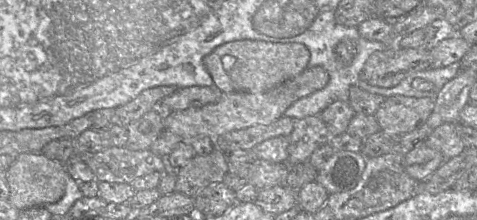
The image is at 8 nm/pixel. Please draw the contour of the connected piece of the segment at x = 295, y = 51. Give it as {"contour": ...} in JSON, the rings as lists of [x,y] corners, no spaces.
{"contour":[[[236,40],[227,42],[207,54],[203,63],[214,87],[222,93],[263,93],[295,78],[309,67],[310,51],[298,42]]]}

